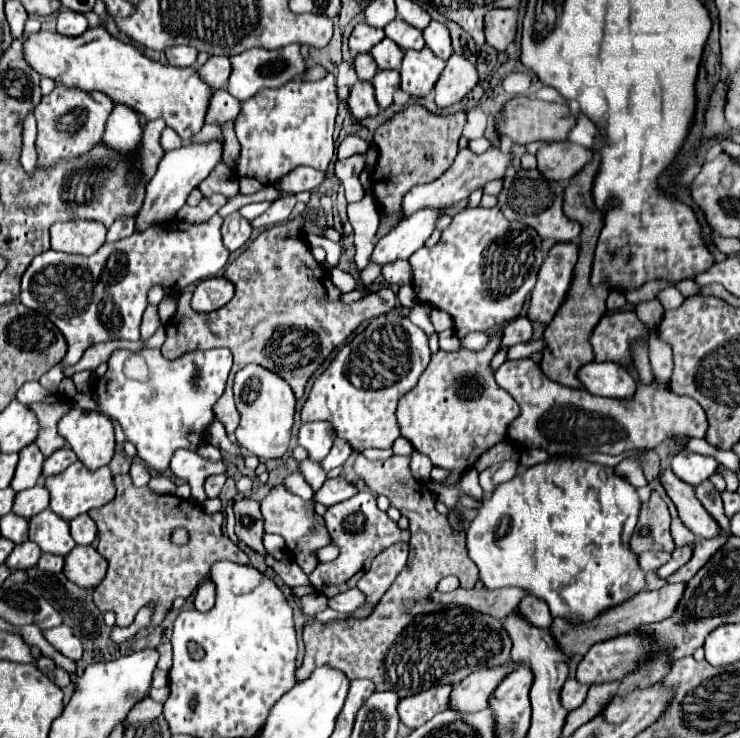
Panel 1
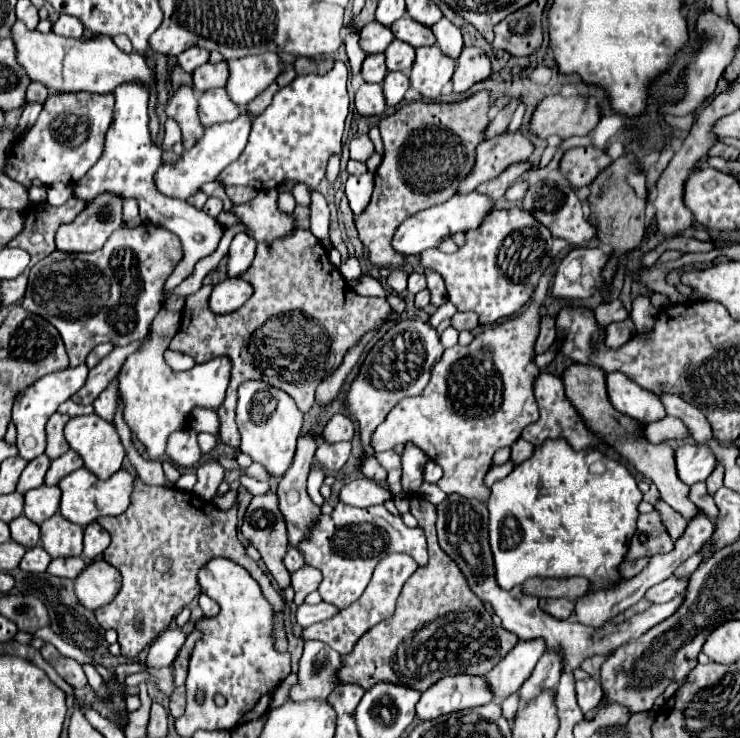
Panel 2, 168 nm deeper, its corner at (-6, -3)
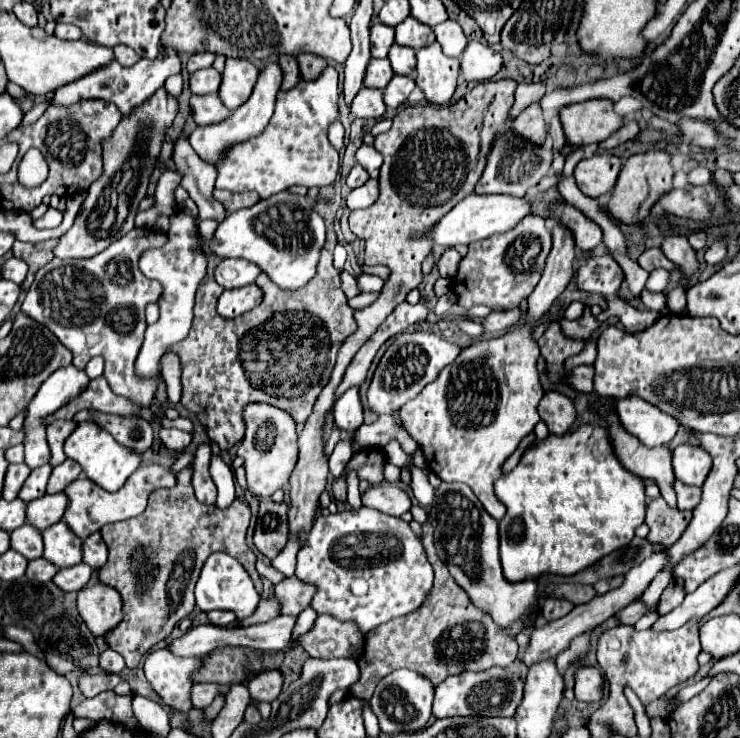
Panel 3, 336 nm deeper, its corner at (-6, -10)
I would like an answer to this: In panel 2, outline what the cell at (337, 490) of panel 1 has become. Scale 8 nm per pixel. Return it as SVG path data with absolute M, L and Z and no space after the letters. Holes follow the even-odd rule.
M357 478L345 484L339 492L339 502L349 506L373 506L373 504L383 504L389 498L391 494L387 488L367 478Z

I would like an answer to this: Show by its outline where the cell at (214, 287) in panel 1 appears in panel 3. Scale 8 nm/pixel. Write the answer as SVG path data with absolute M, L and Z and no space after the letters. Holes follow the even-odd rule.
M257 285L229 289L229 291L223 291L223 295L219 297L217 311L221 317L233 319L233 317L239 317L239 315L251 311L261 301L263 301L263 291Z

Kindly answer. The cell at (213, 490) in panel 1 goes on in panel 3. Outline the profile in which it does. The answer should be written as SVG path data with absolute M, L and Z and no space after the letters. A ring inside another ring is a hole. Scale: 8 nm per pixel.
M201 443L195 453L195 469L193 469L193 489L195 497L201 503L213 505L217 499L217 487L209 475L209 461L211 461L211 447L207 443Z

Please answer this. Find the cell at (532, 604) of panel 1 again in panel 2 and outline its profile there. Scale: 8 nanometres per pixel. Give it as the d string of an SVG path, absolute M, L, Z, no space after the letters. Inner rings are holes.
M557 598L557 600L539 600L541 610L545 610L547 614L551 614L557 620L567 620L575 608L575 602L567 600L567 598Z

